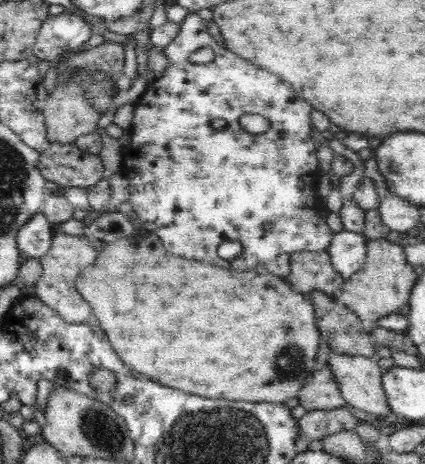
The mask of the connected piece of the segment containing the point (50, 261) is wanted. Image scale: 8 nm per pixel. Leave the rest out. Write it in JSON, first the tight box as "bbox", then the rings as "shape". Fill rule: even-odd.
{"bbox":[34,232,99,323],"shape":[[[56,232],[51,238],[51,248],[45,256],[40,258],[42,275],[35,286],[34,297],[47,304],[47,307],[57,312],[62,319],[71,323],[81,323],[93,320],[90,304],[77,292],[75,283],[77,277],[91,266],[98,257],[99,251],[84,236],[71,236]]]}

